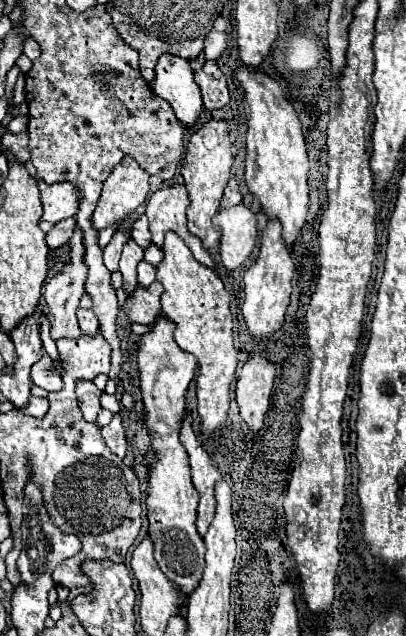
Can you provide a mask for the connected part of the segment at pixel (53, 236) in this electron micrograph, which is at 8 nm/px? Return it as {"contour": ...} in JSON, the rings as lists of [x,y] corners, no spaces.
{"contour":[[[69,217],[69,219],[59,221],[59,223],[47,233],[47,237],[45,237],[45,239],[47,239],[47,245],[49,245],[51,249],[57,249],[57,247],[65,245],[65,243],[71,239],[73,231],[75,231],[75,223],[77,223],[75,217]]]}

